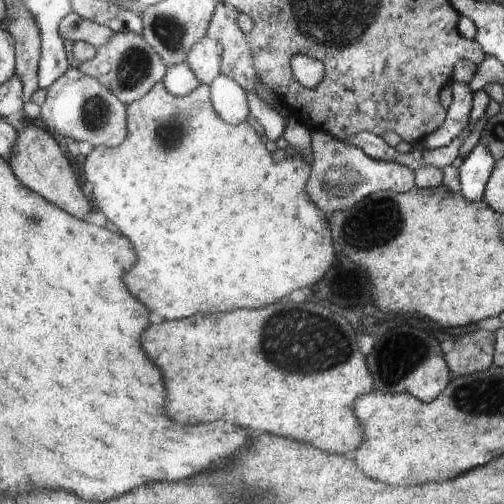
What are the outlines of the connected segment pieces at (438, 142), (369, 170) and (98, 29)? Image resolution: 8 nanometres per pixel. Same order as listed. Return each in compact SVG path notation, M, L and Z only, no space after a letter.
M455 82L451 87L452 102L447 110L445 122L437 131L434 131L432 135L427 135L414 148L434 150L448 146L454 138L458 138L466 130L470 120L474 93L470 90L470 86L464 82Z
M323 131L311 133L309 159L312 165L310 196L314 196L314 204L318 204L326 216L336 210L350 210L373 192L406 193L412 191L416 183L413 170L406 165L370 158L361 148L339 141Z
M71 12L62 20L61 32L66 40L72 40L72 42L84 40L84 42L94 45L96 49L104 48L116 34L112 28L82 18L76 12Z

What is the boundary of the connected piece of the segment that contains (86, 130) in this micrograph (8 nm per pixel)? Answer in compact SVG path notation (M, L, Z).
M70 67L64 76L49 89L42 105L42 119L54 133L64 134L79 142L90 142L94 147L122 146L129 138L129 107L113 89L98 78Z

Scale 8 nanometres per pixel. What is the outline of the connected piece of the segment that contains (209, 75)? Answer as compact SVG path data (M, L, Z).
M207 36L190 53L188 65L202 85L211 85L222 74L224 48L220 40Z

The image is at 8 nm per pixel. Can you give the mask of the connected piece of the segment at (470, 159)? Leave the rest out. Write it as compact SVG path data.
M480 139L459 168L459 192L470 202L483 199L485 188L496 161Z

